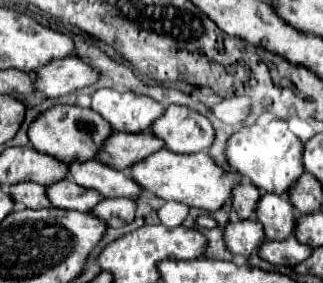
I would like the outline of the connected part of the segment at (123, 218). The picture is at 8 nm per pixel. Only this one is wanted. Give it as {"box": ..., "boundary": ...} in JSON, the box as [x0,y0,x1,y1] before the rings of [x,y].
{"box":[92,199,136,227],"boundary":[[[104,199],[100,201],[92,213],[108,223],[108,227],[124,227],[134,221],[136,201],[132,199]]]}

